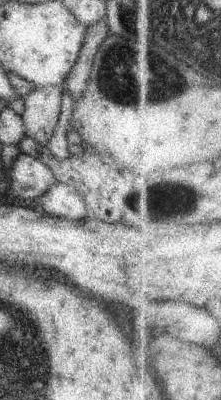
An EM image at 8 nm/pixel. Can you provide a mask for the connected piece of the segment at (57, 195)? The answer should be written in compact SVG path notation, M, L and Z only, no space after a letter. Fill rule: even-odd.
M65 183L53 184L45 194L37 198L40 209L46 214L67 218L67 220L87 220L88 210L83 197L71 185Z

